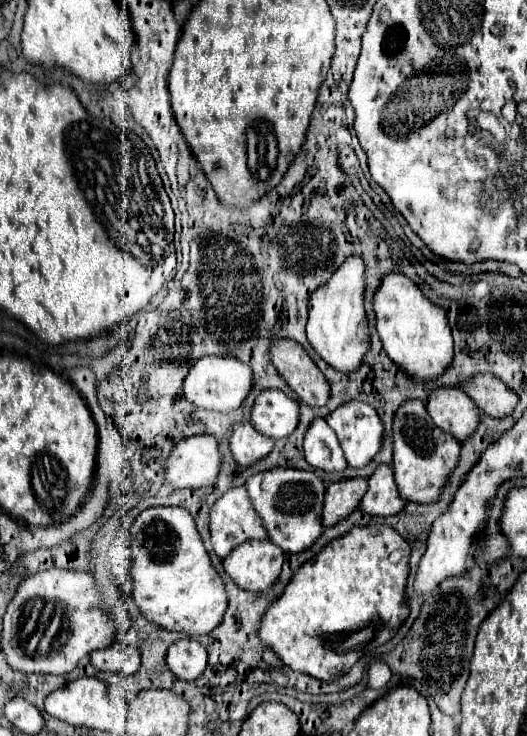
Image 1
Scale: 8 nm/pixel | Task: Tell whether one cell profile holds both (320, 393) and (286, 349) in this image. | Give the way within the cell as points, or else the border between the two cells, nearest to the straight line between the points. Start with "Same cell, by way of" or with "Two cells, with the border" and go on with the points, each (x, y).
Same cell, by way of (303, 372)

